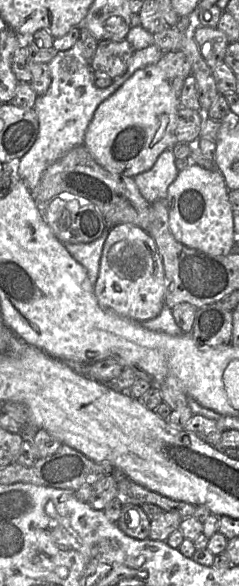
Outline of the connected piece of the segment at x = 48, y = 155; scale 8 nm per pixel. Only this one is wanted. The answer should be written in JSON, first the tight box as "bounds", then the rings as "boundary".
{"bounds":[19,40,163,195],"boundary":[[[78,40],[66,51],[58,52],[48,63],[51,85],[48,91],[38,96],[34,110],[39,120],[39,134],[30,150],[20,159],[19,174],[34,195],[43,172],[71,149],[84,145],[84,137],[98,106],[114,94],[138,69],[157,65],[163,56],[154,44],[136,50],[125,74],[114,79],[107,88],[98,88],[93,82],[93,70],[88,64],[83,44]]]}

